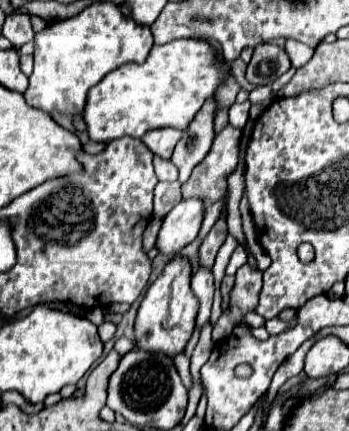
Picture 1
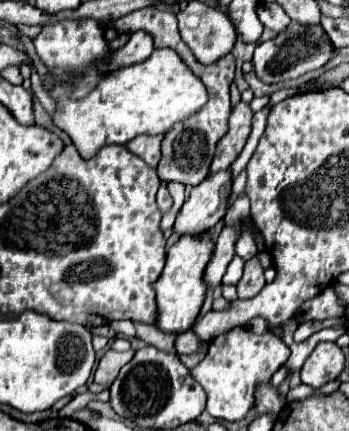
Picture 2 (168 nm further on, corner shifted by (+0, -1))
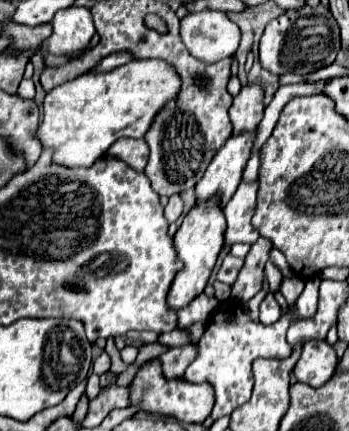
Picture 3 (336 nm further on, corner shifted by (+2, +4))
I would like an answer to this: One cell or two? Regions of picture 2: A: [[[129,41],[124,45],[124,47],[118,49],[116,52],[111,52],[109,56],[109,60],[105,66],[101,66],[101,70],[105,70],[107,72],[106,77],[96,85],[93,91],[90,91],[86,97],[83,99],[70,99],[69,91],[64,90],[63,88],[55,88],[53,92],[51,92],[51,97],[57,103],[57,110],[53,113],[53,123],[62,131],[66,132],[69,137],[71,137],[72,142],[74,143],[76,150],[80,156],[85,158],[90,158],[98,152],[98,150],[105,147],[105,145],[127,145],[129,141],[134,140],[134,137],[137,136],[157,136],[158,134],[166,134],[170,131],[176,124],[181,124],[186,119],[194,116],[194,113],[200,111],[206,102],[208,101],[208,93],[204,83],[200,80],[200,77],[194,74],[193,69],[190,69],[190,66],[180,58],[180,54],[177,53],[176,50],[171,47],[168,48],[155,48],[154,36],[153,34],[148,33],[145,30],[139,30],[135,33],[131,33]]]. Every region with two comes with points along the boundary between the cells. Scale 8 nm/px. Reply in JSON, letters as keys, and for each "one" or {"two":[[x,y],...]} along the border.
{"A":{"two":[[155,48],[143,60],[107,72]]}}

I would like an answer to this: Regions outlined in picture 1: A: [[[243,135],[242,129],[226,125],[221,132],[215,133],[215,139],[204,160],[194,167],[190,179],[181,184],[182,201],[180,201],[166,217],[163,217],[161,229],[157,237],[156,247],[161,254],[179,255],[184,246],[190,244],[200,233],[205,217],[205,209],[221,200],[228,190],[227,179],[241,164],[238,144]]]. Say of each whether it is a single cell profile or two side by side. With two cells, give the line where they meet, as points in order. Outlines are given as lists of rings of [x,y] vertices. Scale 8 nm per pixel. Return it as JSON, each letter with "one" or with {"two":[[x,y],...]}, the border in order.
{"A":{"two":[[183,199],[197,197],[205,208]]}}

